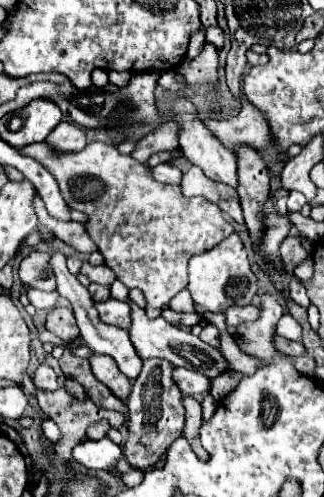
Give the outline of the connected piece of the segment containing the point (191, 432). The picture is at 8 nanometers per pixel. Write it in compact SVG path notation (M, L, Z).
M183 397L183 407L185 407L185 431L183 435L187 437L187 441L191 443L193 451L205 461L205 457L209 457L199 441L199 427L201 427L201 403L195 397Z

